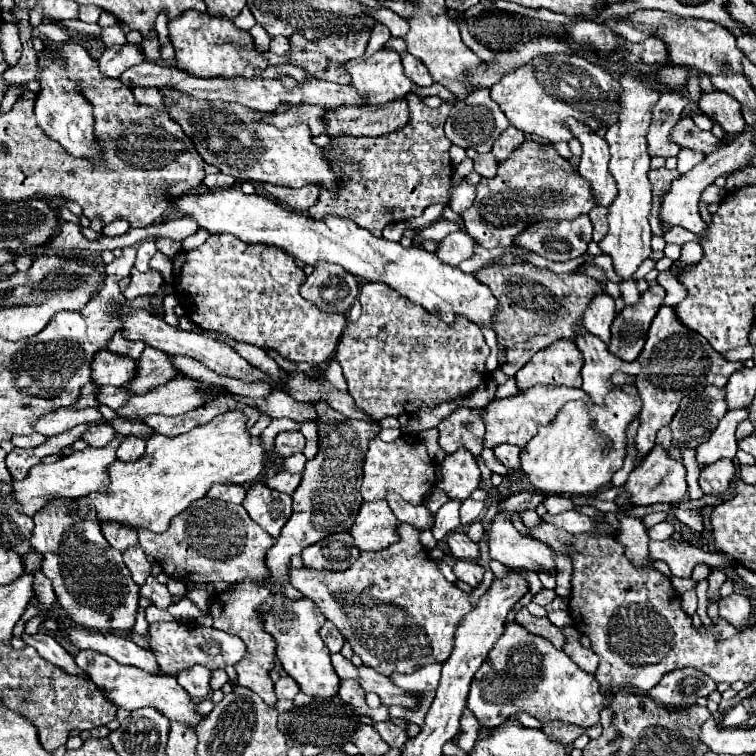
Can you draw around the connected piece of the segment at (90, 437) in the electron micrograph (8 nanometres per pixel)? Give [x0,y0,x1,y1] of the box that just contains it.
[82,422,116,448]

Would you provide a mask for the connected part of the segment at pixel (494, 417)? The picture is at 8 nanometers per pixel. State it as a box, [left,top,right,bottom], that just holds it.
[484,386,594,448]

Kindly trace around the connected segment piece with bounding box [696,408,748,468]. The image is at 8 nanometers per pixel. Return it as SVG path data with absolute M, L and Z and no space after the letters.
M748 408L746 410L730 410L720 422L718 422L718 428L712 432L712 436L698 446L696 450L696 462L698 462L698 468L702 466L708 466L724 456L736 456L736 438L734 438L734 432L736 432L736 424L740 420L748 418Z

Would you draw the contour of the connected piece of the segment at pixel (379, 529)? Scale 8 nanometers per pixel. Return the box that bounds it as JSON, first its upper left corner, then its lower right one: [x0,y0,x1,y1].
[350,500,400,552]

